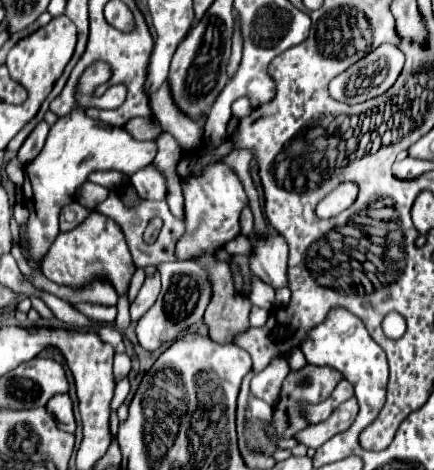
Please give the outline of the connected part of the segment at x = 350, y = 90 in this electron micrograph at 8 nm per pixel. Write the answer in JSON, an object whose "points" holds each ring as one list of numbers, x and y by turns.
{"points":[[380,44,370,54,366,54,366,58,358,60,354,66,350,66,350,70,344,70,330,82,330,96,346,104,360,104,370,98,376,98,396,82,398,74,402,72,402,66,404,66,404,54,400,52,400,48,394,44]]}

